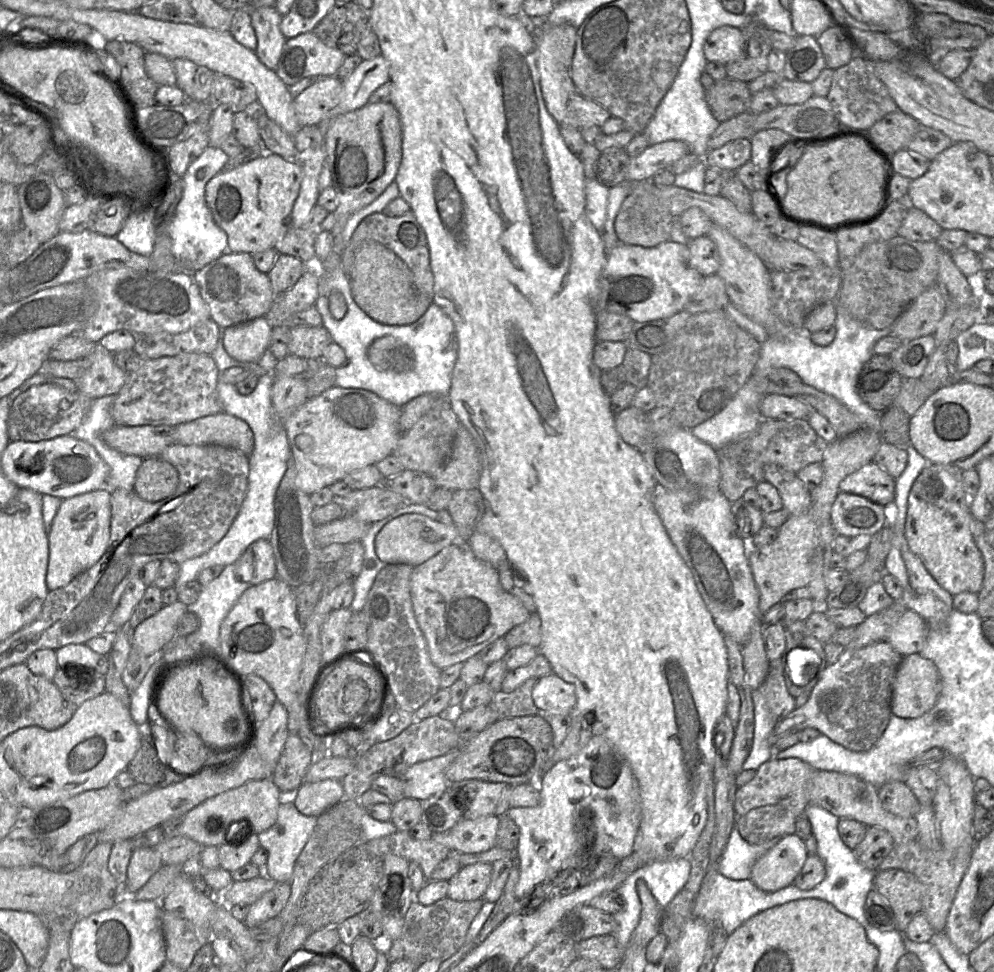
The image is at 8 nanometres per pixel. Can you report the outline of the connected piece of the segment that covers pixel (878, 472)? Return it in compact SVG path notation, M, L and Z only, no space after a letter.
M872 461L847 475L840 482L839 490L887 506L894 501L895 483L893 477Z

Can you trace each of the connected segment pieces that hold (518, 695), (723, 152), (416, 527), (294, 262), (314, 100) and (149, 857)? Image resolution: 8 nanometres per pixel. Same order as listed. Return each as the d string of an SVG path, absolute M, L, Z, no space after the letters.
M531 678L512 692L502 690L494 693L490 706L499 719L531 716L539 713L532 699L537 679Z
M740 138L726 143L720 148L709 150L703 158L708 167L719 167L736 171L751 159L751 141Z
M403 514L389 521L377 534L374 547L377 557L386 564L407 564L416 567L443 548L467 539L471 531L460 531L454 524L445 525L421 514Z
M279 255L267 276L275 294L279 296L291 289L305 270L306 264L301 260L289 255Z
M326 77L318 80L293 99L297 120L301 127L318 126L328 117L328 112L338 105L343 90L342 80Z
M154 847L134 848L127 866L126 887L136 893L163 865Z

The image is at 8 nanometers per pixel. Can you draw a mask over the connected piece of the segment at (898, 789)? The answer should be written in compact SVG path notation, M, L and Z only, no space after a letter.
M890 781L878 787L878 797L888 812L901 817L914 817L921 804L903 781Z

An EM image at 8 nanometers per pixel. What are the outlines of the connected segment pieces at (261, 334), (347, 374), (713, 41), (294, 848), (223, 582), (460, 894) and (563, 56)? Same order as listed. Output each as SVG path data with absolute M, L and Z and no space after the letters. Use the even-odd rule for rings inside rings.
M266 317L224 330L223 345L227 354L239 362L255 362L268 349L273 327Z
M319 295L314 305L322 317L322 327L330 333L331 339L345 351L347 357L347 362L335 369L334 386L368 390L398 407L424 394L447 397L458 356L458 343L452 320L439 306L432 303L425 314L412 324L383 325L363 312L353 298L348 302L350 306L348 305L347 314L340 320L331 315L326 296ZM383 336L394 336L410 347L413 364L408 374L394 370L377 370L369 361L367 356L369 346L374 340Z
M724 25L714 29L707 36L703 44L703 54L707 61L726 65L739 58L742 47L742 30Z
M283 795L283 801L279 805L277 820L275 824L271 826L269 829L265 830L264 832L258 834L260 846L268 851L268 859L266 864L263 867L259 867L260 876L264 878L273 879L276 882L289 882L290 880L290 885L291 885L291 878L293 875L294 864L300 852L306 845L316 823L317 823L316 816L305 816L301 814L295 807L292 800L285 799L285 796Z
M234 564L227 565L219 577L202 587L197 601L187 606L189 612L200 617L197 638L209 650L220 650L221 625L233 605L251 586L237 579Z
M490 863L462 866L448 881L447 896L455 901L482 899L490 882L491 871Z
M569 24L544 25L534 34L542 96L548 112L559 126L571 126L578 130L601 127L612 115L600 104L580 94L571 80L576 34L577 28Z

